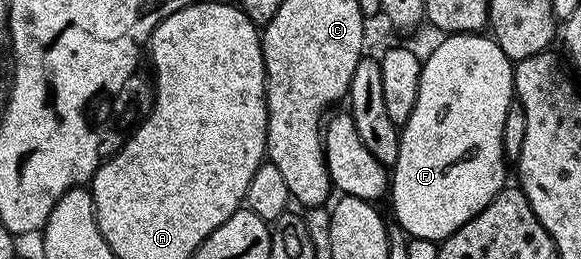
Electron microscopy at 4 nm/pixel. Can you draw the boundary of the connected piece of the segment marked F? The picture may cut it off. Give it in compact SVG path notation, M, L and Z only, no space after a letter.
M476 33L473 35L449 35L440 38L440 40L440 43L432 49L431 56L426 56L423 59L423 72L419 78L417 105L413 105L413 113L409 117L409 121L402 124L399 136L399 156L395 162L393 174L389 179L389 200L391 199L391 207L395 210L394 222L400 225L412 239L430 239L434 241L448 239L453 232L461 229L461 225L465 225L473 217L477 217L477 213L481 213L481 209L485 209L485 205L489 205L498 197L499 192L503 190L508 182L507 166L509 166L509 163L504 158L502 137L505 117L509 113L509 107L515 95L515 73L512 60L505 57L505 53L497 46L494 38L483 33Z

